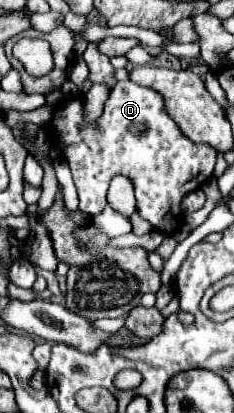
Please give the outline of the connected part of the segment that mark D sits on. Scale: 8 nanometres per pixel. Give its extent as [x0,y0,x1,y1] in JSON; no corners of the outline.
[48,80,216,234]

